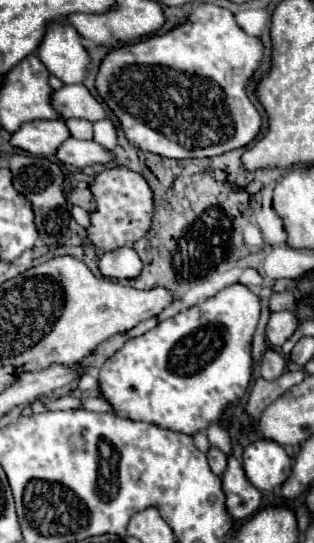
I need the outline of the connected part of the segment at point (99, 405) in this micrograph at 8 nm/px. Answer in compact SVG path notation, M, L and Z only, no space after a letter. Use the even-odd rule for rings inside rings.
M95 396L95 398L83 398L83 408L87 410L93 410L93 412L111 412L113 406L109 400L101 398L101 396Z

